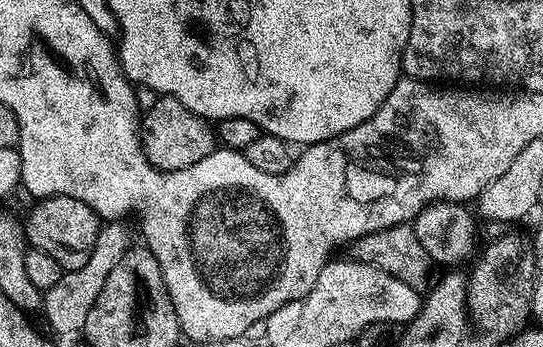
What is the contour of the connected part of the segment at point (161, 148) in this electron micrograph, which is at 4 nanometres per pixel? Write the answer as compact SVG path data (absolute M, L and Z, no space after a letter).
M162 96L155 102L151 110L147 110L140 117L139 131L141 134L141 148L151 167L158 172L178 172L187 170L187 166L195 166L195 162L203 162L207 154L211 154L218 142L210 121L196 116L183 102L170 96Z

